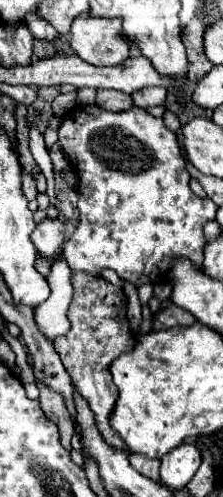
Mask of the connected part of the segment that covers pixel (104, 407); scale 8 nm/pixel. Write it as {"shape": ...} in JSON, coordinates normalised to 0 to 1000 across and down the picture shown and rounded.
{"shape":[[[354,545],[318,553],[318,573],[336,586],[300,626],[318,662],[300,666],[300,674],[274,674],[238,686],[247,702],[300,751],[318,755],[336,783],[399,811],[399,823],[426,835],[426,855],[444,859],[462,887],[480,887],[507,903],[578,911],[578,899],[489,851],[498,827],[525,807],[525,779],[498,763],[489,734],[507,730],[507,722],[525,722],[543,710],[587,706],[605,694],[605,674],[578,666],[570,654],[570,594],[543,577],[498,573],[480,561]]]}

